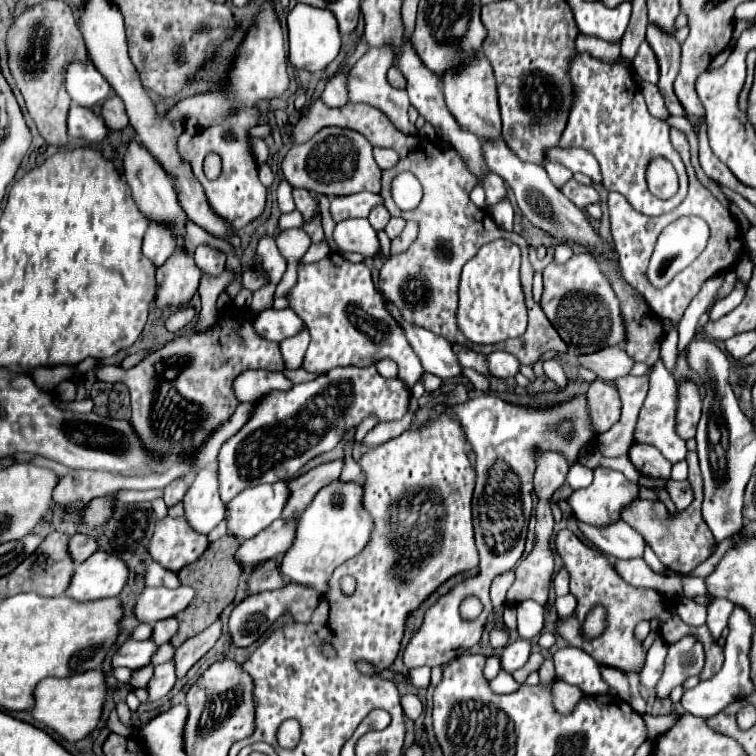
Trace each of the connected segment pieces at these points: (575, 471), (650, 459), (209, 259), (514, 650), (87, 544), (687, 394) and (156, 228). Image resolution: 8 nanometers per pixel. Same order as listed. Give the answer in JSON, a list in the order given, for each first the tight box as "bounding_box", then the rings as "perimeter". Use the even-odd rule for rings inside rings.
[{"bounding_box":[566,463,592,491],"perimeter":[[[574,463],[568,471],[568,477],[566,477],[566,485],[570,485],[574,491],[576,489],[584,489],[592,483],[592,469],[588,467],[582,467],[578,463]]]},{"bounding_box":[630,443,672,479],"perimeter":[[[634,443],[630,449],[630,459],[632,459],[634,467],[648,477],[660,477],[660,479],[670,477],[672,463],[668,459],[664,459],[664,455],[652,445]]]},{"bounding_box":[194,245,226,277],"perimeter":[[[198,245],[194,259],[196,259],[196,265],[200,267],[202,273],[214,275],[214,277],[220,275],[224,271],[224,265],[226,265],[226,255],[210,245]]]},{"bounding_box":[500,639,532,673],"perimeter":[[[516,639],[512,643],[508,643],[500,655],[500,661],[502,661],[502,669],[508,671],[508,673],[514,673],[516,669],[520,669],[528,657],[530,657],[530,651],[532,651],[532,645],[530,641],[526,639]]]},{"bounding_box":[68,533,96,563],"perimeter":[[[76,533],[74,537],[68,539],[68,553],[70,553],[74,563],[86,561],[94,551],[96,551],[96,541],[92,537],[88,537],[88,535]]]},{"bounding_box":[676,381,702,439],"perimeter":[[[692,381],[678,383],[678,415],[676,415],[676,429],[682,439],[692,439],[696,435],[696,425],[700,421],[702,399],[698,395],[698,387]]]},{"bounding_box":[142,225,178,267],"perimeter":[[[148,225],[142,251],[152,263],[156,263],[160,267],[174,253],[176,245],[178,245],[178,241],[174,241],[174,237],[170,237],[170,229],[162,229],[162,225]]]}]

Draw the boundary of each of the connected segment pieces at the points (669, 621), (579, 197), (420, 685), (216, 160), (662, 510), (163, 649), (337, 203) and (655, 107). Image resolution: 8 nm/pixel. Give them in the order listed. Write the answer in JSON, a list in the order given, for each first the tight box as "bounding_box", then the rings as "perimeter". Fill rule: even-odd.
[{"bounding_box":[556,529,724,679],"perimeter":[[[562,529],[556,535],[556,553],[562,557],[568,573],[570,573],[570,593],[578,601],[576,611],[570,617],[558,619],[558,625],[556,625],[556,633],[568,645],[578,647],[584,653],[590,653],[590,657],[594,657],[598,661],[598,665],[614,667],[614,669],[620,669],[624,673],[640,671],[640,665],[644,663],[646,651],[644,651],[642,641],[638,641],[634,637],[634,627],[636,627],[636,623],[640,619],[652,621],[652,617],[656,617],[658,623],[660,623],[660,633],[662,633],[664,641],[674,643],[674,641],[682,639],[684,635],[696,635],[704,643],[706,665],[704,665],[704,669],[700,673],[702,679],[710,679],[712,675],[716,675],[722,669],[724,655],[722,655],[722,649],[712,641],[710,631],[702,631],[702,629],[688,627],[686,623],[682,623],[682,619],[676,615],[674,607],[660,603],[660,601],[664,601],[664,597],[660,593],[656,593],[652,589],[638,589],[638,587],[632,587],[630,583],[626,583],[622,577],[618,577],[618,573],[614,571],[614,565],[610,565],[610,559],[602,551],[598,551],[596,547],[584,547],[584,543],[570,529]],[[598,603],[602,603],[602,605],[606,605],[610,609],[610,625],[608,625],[610,629],[602,637],[588,641],[588,639],[584,639],[580,635],[580,625],[582,625],[588,609],[592,609]]]},{"bounding_box":[562,181,600,209],"perimeter":[[[568,181],[568,183],[562,187],[562,193],[564,193],[570,201],[574,201],[580,209],[584,209],[584,207],[590,205],[590,203],[598,203],[598,201],[600,201],[600,197],[598,197],[598,193],[596,193],[594,187],[586,187],[586,185],[580,185],[580,183],[576,183],[576,181]]]},{"bounding_box":[408,667,430,689],"perimeter":[[[418,667],[412,669],[408,675],[408,681],[416,687],[416,689],[426,689],[430,685],[430,667]]]},{"bounding_box":[204,153,220,179],"perimeter":[[[208,153],[204,159],[204,173],[208,179],[216,179],[220,175],[220,157],[216,153]]]},{"bounding_box":[621,453,714,573],"perimeter":[[[688,453],[686,461],[688,461],[688,467],[690,467],[688,481],[694,489],[694,503],[686,511],[670,517],[668,509],[662,503],[638,499],[634,503],[636,507],[630,507],[628,511],[621,513],[621,518],[642,535],[646,543],[652,547],[652,551],[656,553],[656,557],[666,567],[676,567],[676,571],[688,573],[710,557],[710,545],[714,543],[714,535],[708,529],[708,525],[702,517],[702,511],[700,511],[700,505],[702,505],[702,473],[700,473],[700,467],[698,467],[698,455]]]},{"bounding_box":[150,643,174,665],"perimeter":[[[170,643],[160,645],[160,647],[158,647],[158,651],[154,653],[154,661],[150,661],[150,663],[152,663],[152,665],[166,663],[166,661],[170,661],[170,659],[172,659],[172,655],[174,655],[174,647],[172,647]]]},{"bounding_box":[330,193,384,223],"perimeter":[[[356,193],[356,195],[346,195],[346,197],[332,197],[330,203],[330,213],[335,223],[343,219],[352,218],[367,218],[371,209],[376,205],[384,205],[382,197],[378,193]]]},{"bounding_box":[640,83,668,121],"perimeter":[[[640,83],[640,89],[642,89],[642,95],[644,95],[644,101],[646,101],[646,105],[648,105],[650,115],[664,121],[664,119],[668,117],[668,111],[666,111],[666,107],[664,107],[664,99],[662,99],[662,95],[658,93],[656,85],[652,85],[652,83]]]}]

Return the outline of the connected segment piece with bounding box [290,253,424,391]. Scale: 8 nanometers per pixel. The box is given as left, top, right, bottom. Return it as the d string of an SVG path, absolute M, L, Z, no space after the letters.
M330 253L318 263L298 265L298 283L290 291L290 307L302 317L310 331L310 345L302 367L306 371L330 371L334 367L368 367L378 359L394 359L400 367L400 381L412 391L424 369L404 337L404 331L384 309L382 295L374 289L366 263L348 263Z

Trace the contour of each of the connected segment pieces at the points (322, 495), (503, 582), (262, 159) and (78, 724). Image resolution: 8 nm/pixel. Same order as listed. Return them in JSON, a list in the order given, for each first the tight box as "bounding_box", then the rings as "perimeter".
[{"bounding_box":[280,479,372,593],"perimeter":[[[340,479],[328,483],[316,493],[314,501],[302,513],[302,519],[298,519],[294,543],[290,545],[280,563],[280,571],[292,583],[310,585],[316,591],[324,593],[328,588],[328,579],[332,571],[366,547],[372,531],[372,519],[362,509],[360,497],[362,487],[358,483],[346,483]]]},{"bounding_box":[490,571,514,605],"perimeter":[[[508,571],[508,573],[500,575],[498,579],[494,579],[492,589],[490,589],[490,595],[492,595],[492,603],[494,603],[494,605],[504,605],[506,591],[508,591],[508,587],[512,585],[512,581],[514,581],[514,571]]]},{"bounding_box":[250,137,268,165],"perimeter":[[[250,137],[250,151],[254,153],[254,159],[258,165],[266,163],[268,159],[268,145],[264,141],[254,141],[254,137]]]},{"bounding_box":[30,671,106,733],"perimeter":[[[86,671],[66,679],[46,677],[46,681],[40,681],[38,689],[34,689],[34,709],[30,709],[30,713],[56,733],[90,733],[100,721],[104,697],[106,685],[102,671]]]}]

